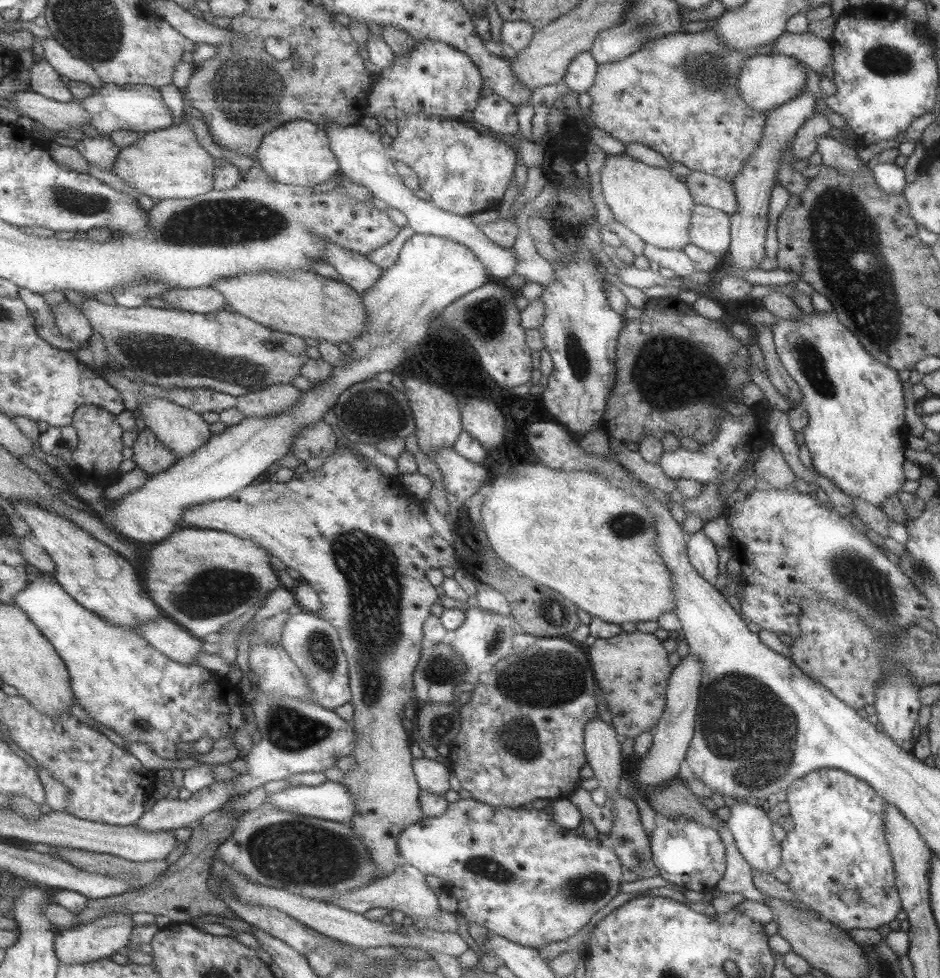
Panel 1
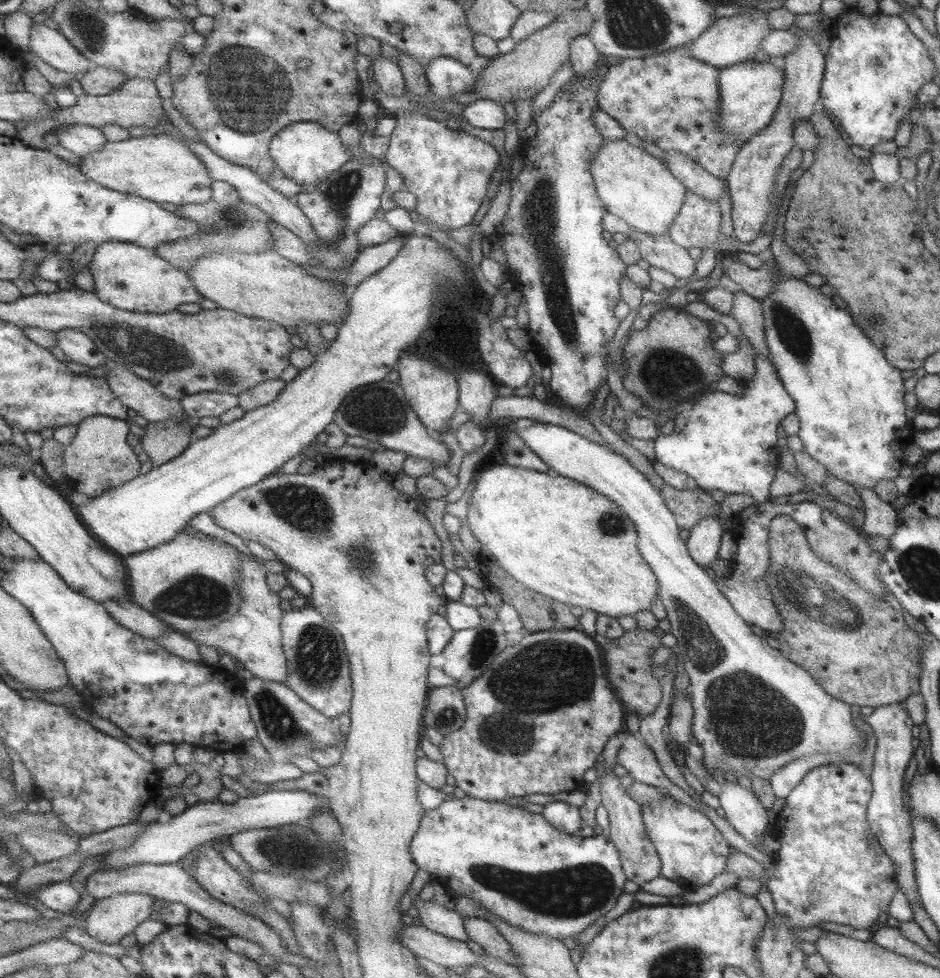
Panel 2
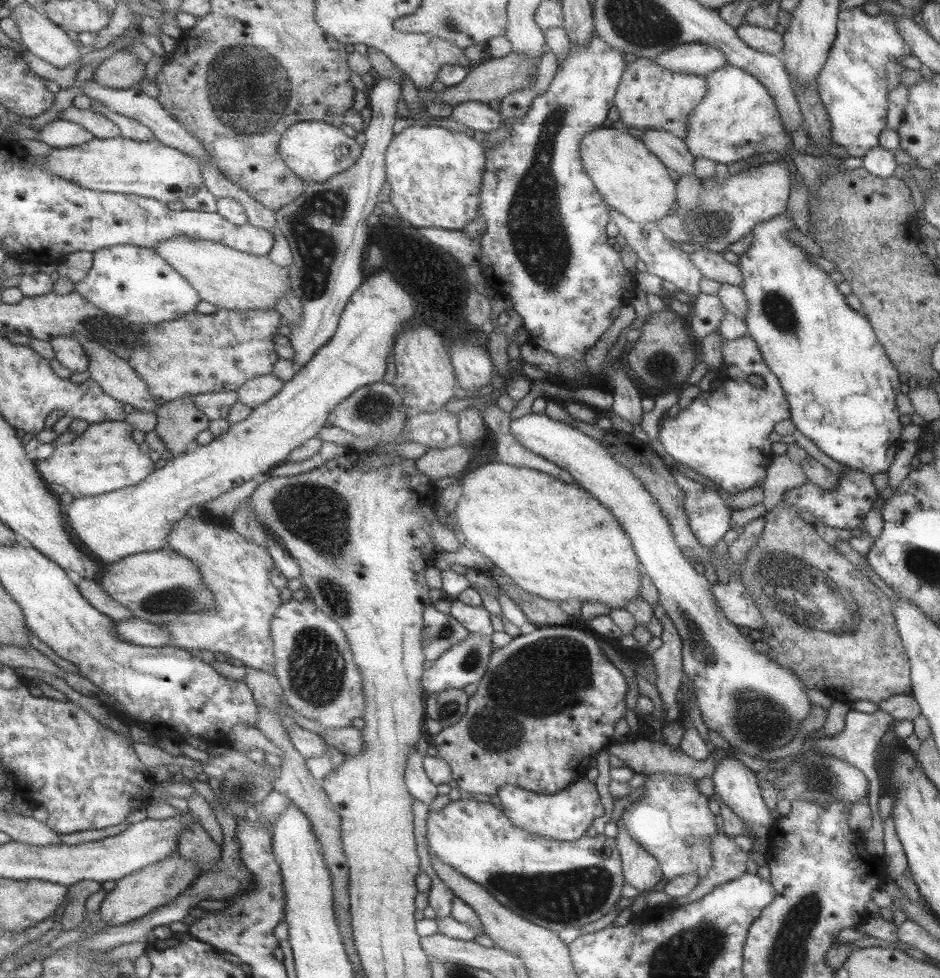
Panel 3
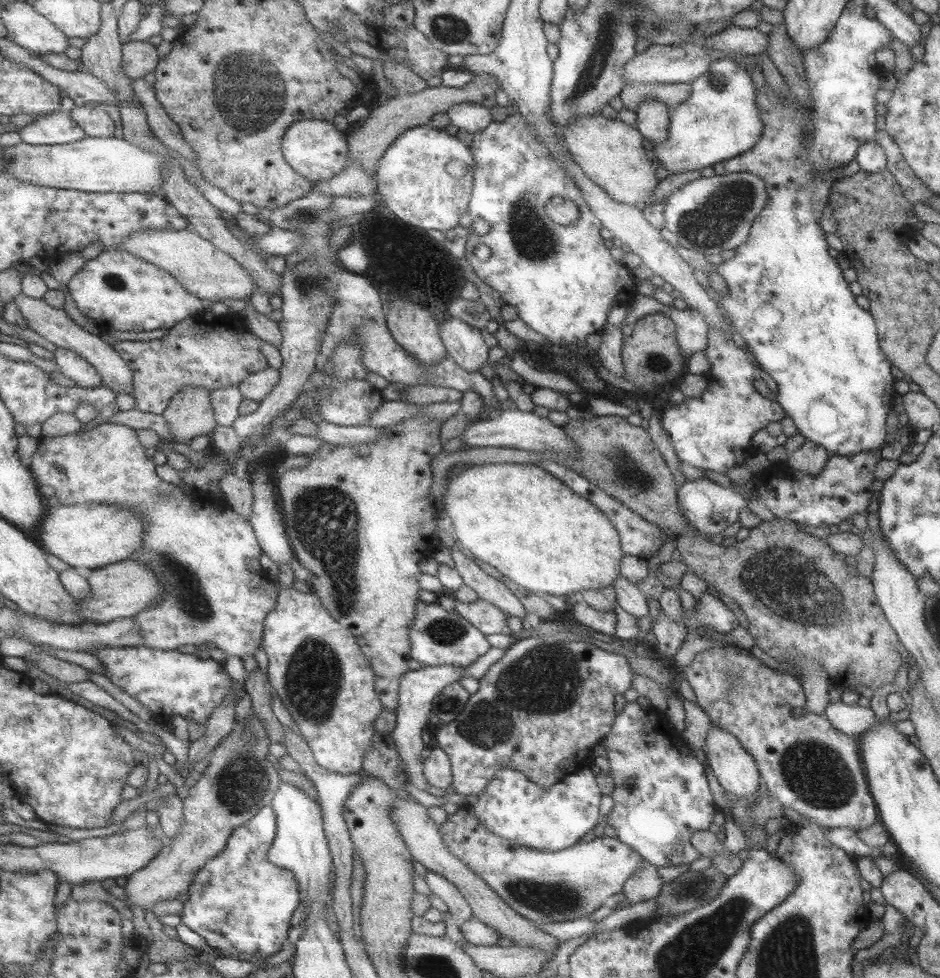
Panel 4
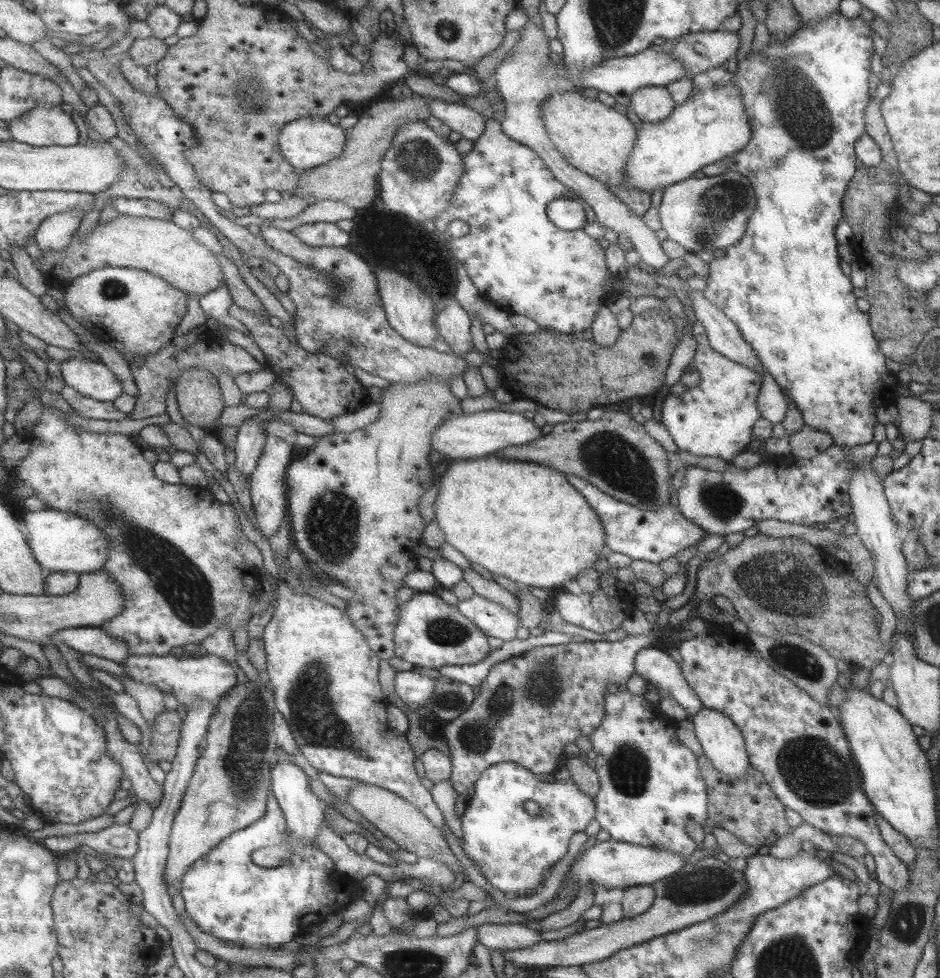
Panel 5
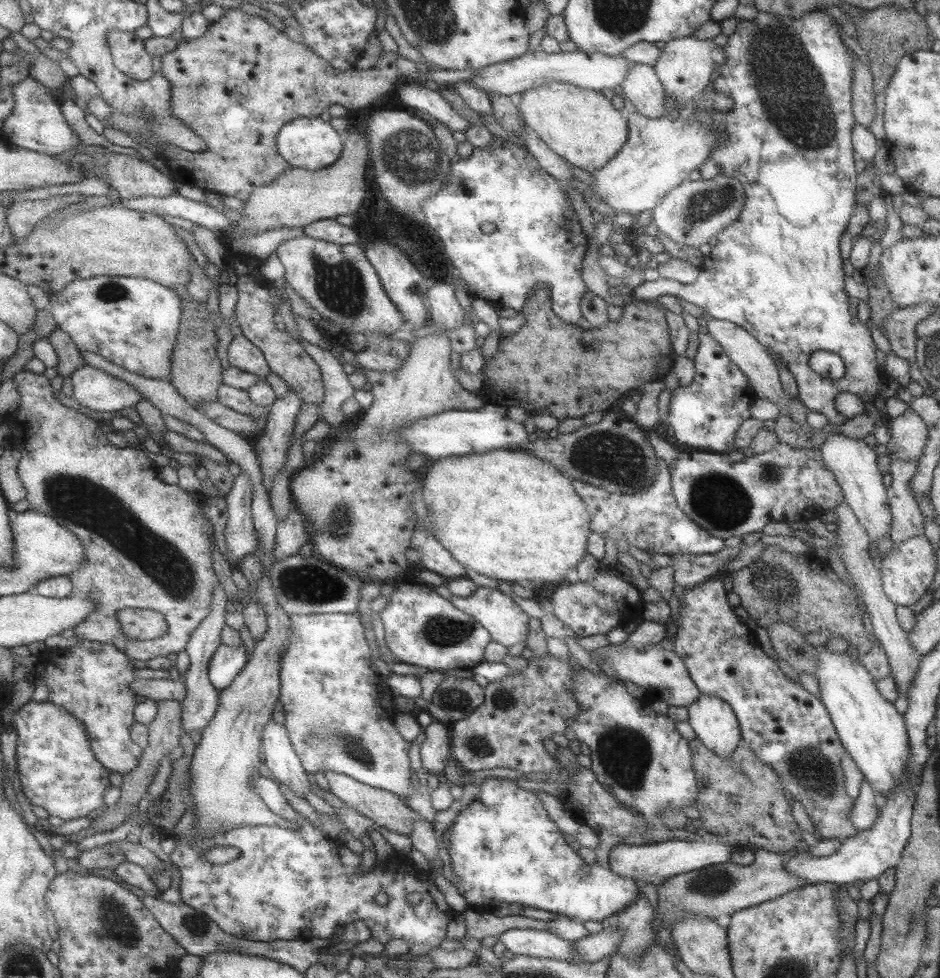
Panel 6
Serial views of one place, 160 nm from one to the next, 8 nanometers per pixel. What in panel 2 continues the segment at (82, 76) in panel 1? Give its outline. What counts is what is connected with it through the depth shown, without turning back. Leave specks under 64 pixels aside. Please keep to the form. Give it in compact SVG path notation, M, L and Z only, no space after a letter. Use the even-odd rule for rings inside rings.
M33 24L30 53L39 55L47 64L61 72L85 74L93 66L92 60L83 56L60 30L45 24Z

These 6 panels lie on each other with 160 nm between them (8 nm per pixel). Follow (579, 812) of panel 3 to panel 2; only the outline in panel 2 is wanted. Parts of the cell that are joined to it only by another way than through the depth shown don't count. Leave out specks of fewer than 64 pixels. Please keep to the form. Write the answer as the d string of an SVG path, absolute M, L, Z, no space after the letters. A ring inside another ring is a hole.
M563 801L545 803L540 814L553 828L565 834L575 835L584 826L578 806Z

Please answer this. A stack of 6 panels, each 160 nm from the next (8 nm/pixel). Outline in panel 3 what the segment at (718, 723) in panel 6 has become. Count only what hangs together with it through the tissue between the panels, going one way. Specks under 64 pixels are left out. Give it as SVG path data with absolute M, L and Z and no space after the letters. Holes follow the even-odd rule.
M721 754L720 763L710 774L714 791L742 822L769 828L773 823L771 809L761 799L755 772L737 759Z

